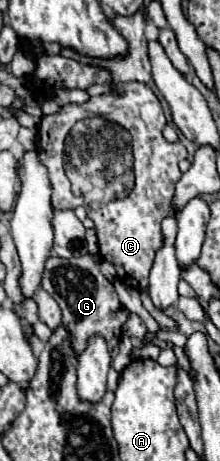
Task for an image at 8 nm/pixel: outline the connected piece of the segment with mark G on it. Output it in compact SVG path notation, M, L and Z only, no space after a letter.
M53 255L45 265L41 287L59 303L63 311L63 327L71 333L75 353L81 353L87 347L87 339L91 335L103 335L109 343L109 349L115 347L121 339L121 327L131 315L119 303L111 281L105 279L105 275L99 271L99 261L101 259L97 255L83 255L73 259L61 259Z

